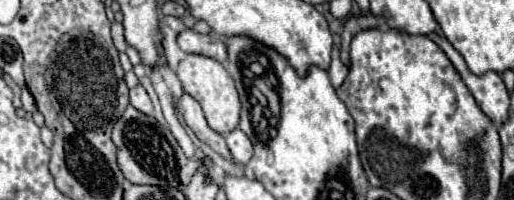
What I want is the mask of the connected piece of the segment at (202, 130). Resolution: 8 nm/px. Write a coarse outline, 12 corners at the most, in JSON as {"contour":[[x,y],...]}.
{"contour":[[189,94],[179,108],[201,142],[233,162],[225,138],[209,128],[201,106]]}

